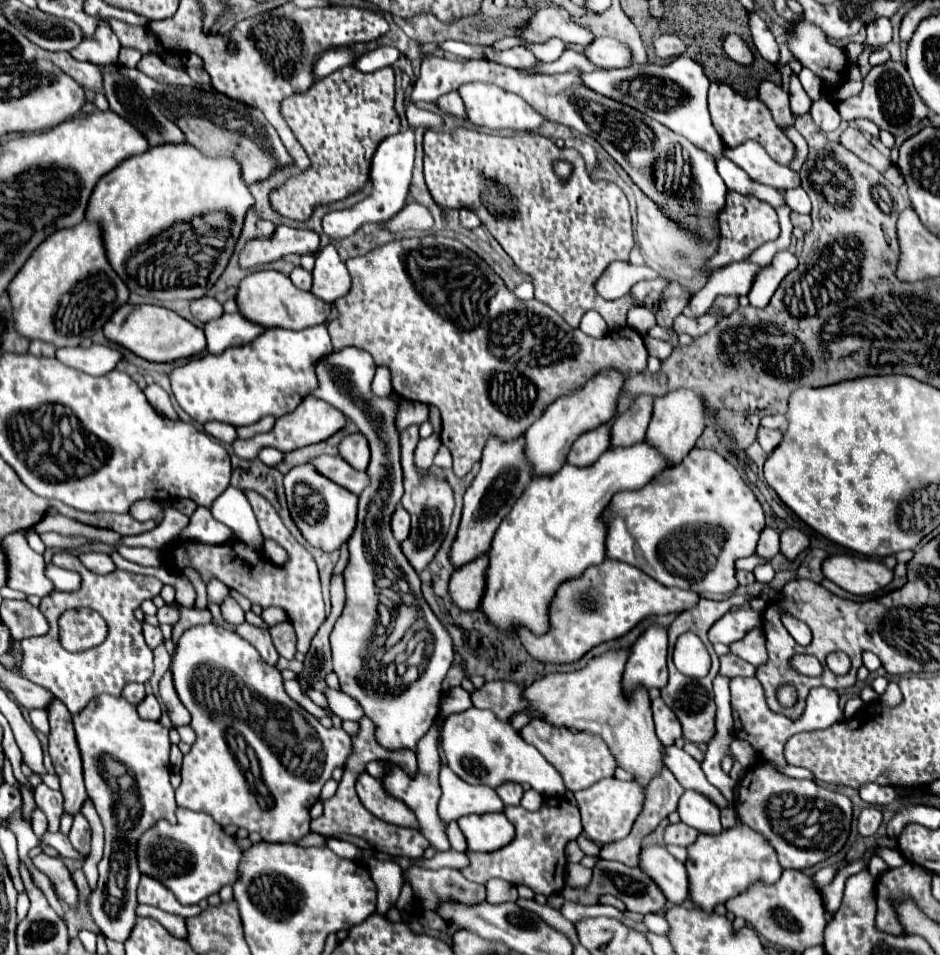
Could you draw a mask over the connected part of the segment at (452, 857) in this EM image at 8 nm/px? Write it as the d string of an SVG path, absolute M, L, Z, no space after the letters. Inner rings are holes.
M450 849L446 852L438 852L430 860L419 858L416 860L415 865L433 870L443 867L451 867L461 870L469 865L469 859L464 852L458 852Z

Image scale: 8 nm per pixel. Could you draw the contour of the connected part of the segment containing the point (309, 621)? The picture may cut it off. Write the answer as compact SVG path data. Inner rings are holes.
M246 492L246 498L252 504L252 510L256 512L258 518L258 526L262 530L264 538L274 538L280 546L286 548L286 552L290 554L288 564L284 566L274 566L270 564L258 550L254 550L252 546L244 544L244 542L236 542L236 544L222 544L222 546L210 546L210 544L202 544L196 540L184 542L184 544L174 544L172 548L168 548L166 558L174 562L176 568L184 568L184 566L192 566L196 568L202 578L208 582L212 576L216 576L218 580L222 580L228 588L244 594L252 604L260 604L262 608L268 606L278 606L282 610L286 610L288 620L292 622L296 636L298 636L298 652L306 654L310 648L310 642L314 638L314 634L318 632L318 628L322 626L326 614L324 614L324 602L322 602L322 592L320 592L320 578L318 578L318 568L314 558L310 556L310 552L300 546L294 536L286 530L286 526L282 524L282 520L278 518L276 510L268 504L268 500L256 492ZM232 552L252 552L252 564L254 570L248 562L244 562L242 558L234 558Z

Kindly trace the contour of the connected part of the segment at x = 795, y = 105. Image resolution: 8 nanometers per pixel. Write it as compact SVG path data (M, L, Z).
M792 76L790 80L790 110L794 116L802 116L810 110L812 100L808 98L808 94L804 92L802 84L798 82L798 76Z

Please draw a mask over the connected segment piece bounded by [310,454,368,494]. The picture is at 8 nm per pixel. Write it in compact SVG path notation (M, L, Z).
M316 456L310 460L310 464L314 466L314 470L320 476L326 476L328 480L332 480L334 484L358 494L366 488L368 484L368 476L366 472L358 472L354 468L350 468L350 464L346 464L340 456Z

